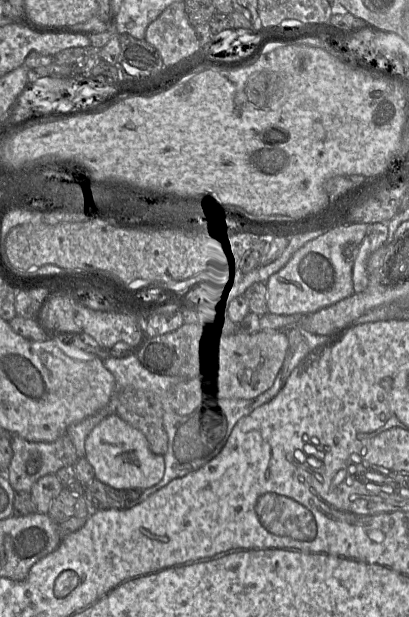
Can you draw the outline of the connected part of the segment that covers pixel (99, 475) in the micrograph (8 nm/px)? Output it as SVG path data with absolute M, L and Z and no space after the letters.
M116 413L101 420L85 441L85 458L95 471L95 478L115 488L149 488L161 481L165 471L162 455L151 451L145 435Z

